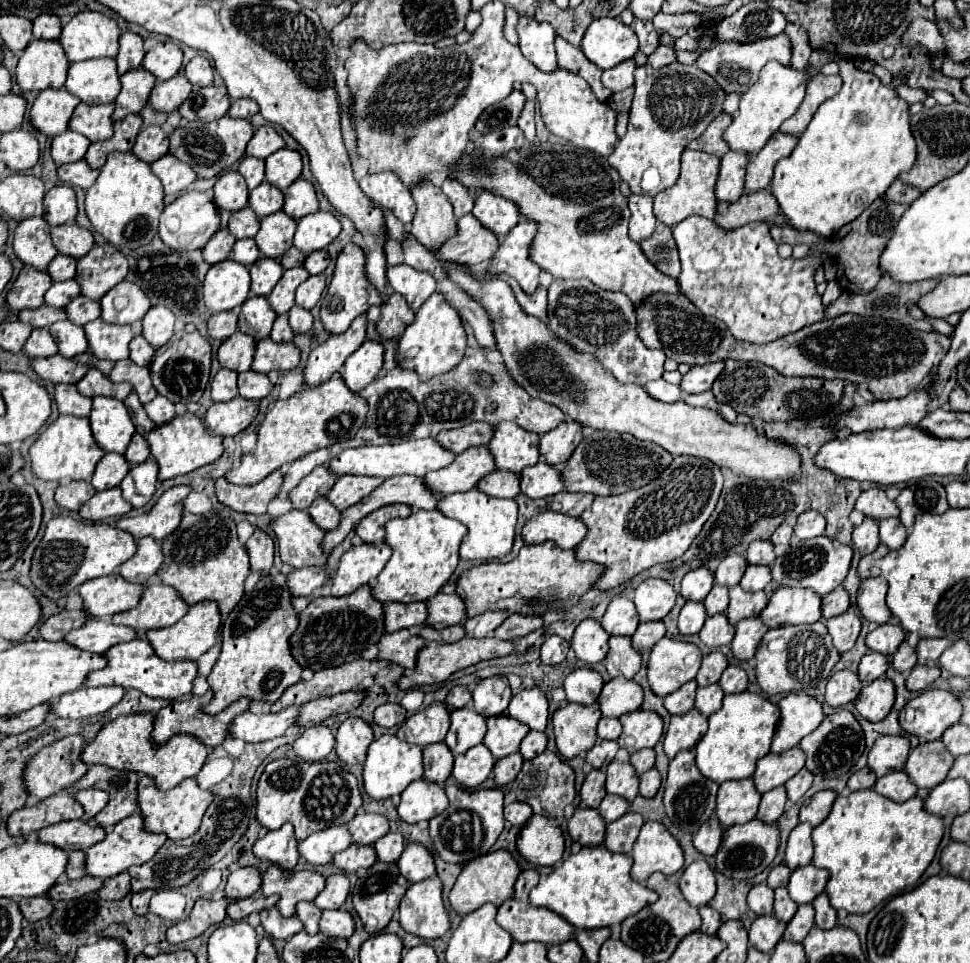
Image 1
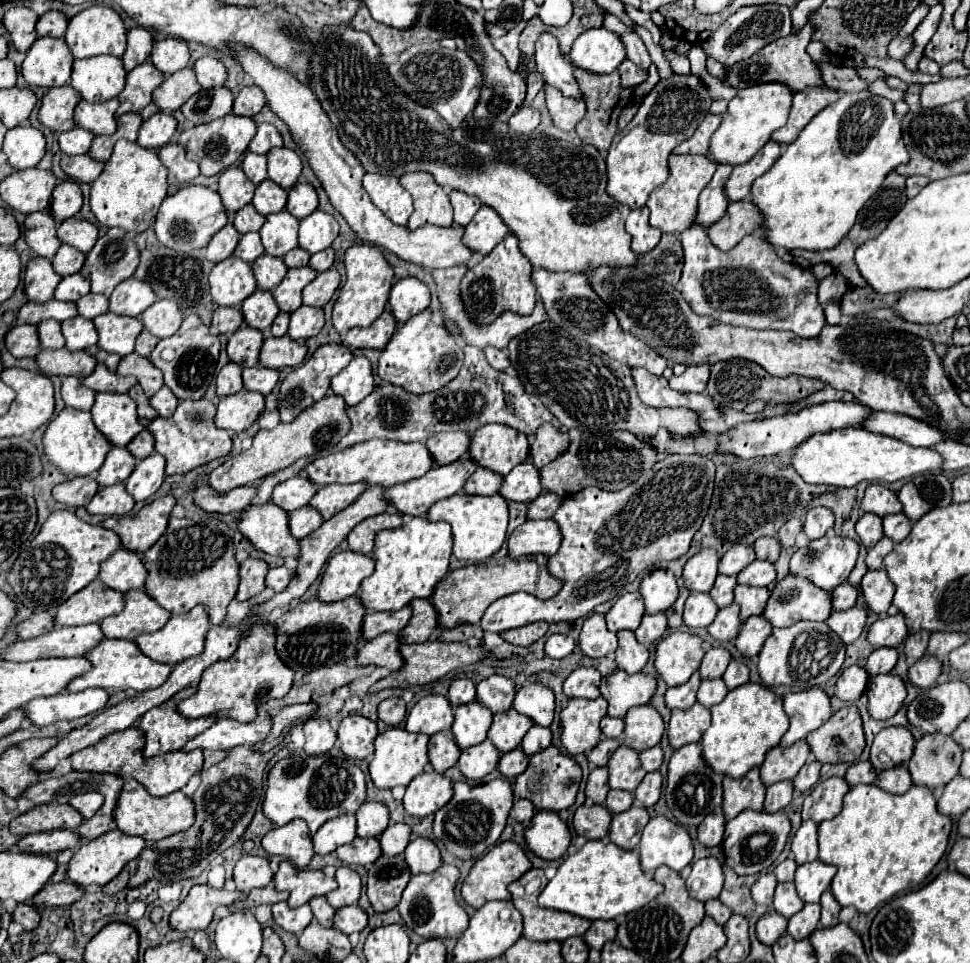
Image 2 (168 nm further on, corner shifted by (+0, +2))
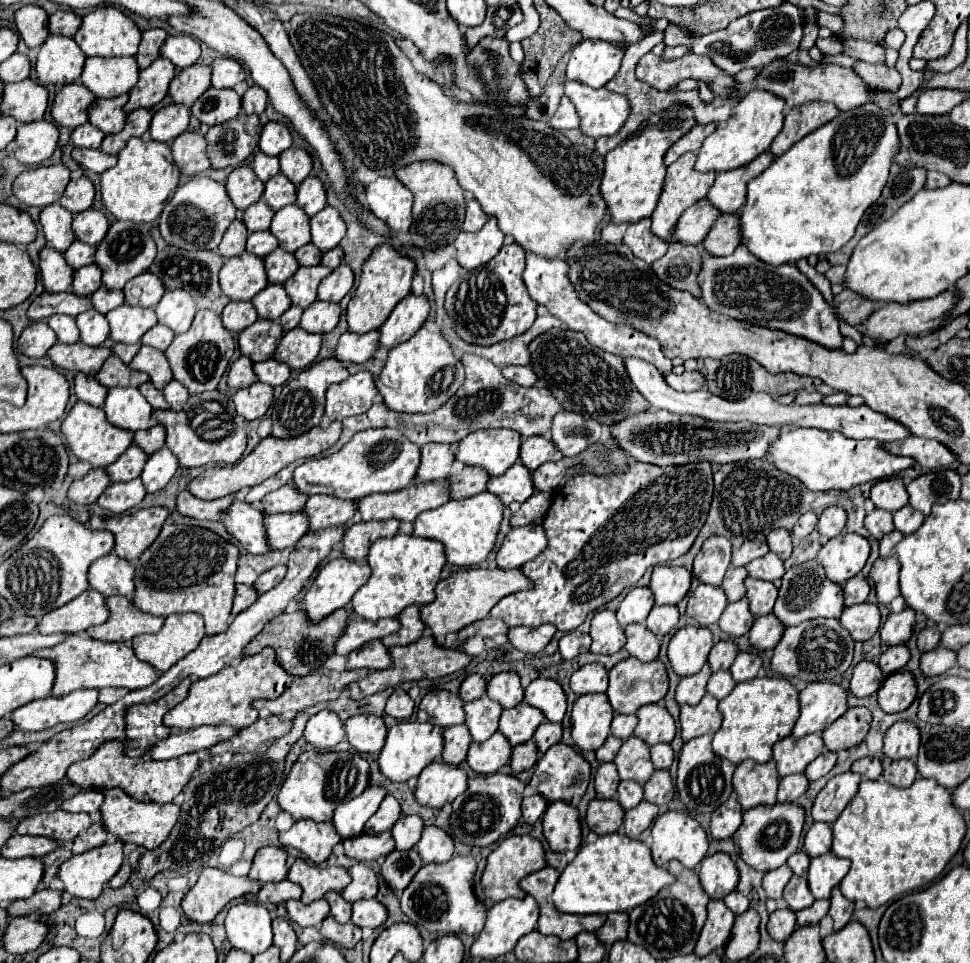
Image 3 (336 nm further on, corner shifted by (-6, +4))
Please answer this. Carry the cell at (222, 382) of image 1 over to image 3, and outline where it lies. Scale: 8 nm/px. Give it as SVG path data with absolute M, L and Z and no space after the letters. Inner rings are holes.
M239 356L231 366L227 374L227 386L229 388L247 388L255 382L253 374L253 362L247 356Z

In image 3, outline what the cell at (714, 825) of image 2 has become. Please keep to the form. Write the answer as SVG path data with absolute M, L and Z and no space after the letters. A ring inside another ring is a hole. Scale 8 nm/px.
M731 796L725 804L721 804L721 806L713 812L713 816L711 816L711 826L709 826L711 836L713 836L715 840L731 838L733 832L735 832L735 830L739 828L739 824L741 824L741 814L743 814L743 810L741 810L737 798Z

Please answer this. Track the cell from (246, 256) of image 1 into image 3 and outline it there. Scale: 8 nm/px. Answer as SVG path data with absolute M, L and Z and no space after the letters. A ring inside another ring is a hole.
M269 230L249 234L247 252L251 252L251 254L253 254L253 250L271 250L273 252L275 248L277 248L277 238Z

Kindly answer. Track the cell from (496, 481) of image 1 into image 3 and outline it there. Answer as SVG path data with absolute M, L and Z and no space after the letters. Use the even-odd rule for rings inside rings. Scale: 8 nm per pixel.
M465 466L461 474L449 476L451 498L471 498L475 494L481 494L483 490L487 490L487 482L489 482L487 470Z

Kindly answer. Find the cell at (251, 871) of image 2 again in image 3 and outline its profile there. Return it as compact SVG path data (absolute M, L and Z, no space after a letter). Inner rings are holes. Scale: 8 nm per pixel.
M259 848L251 870L249 870L249 878L257 880L259 884L265 882L281 882L287 878L287 854L283 848Z

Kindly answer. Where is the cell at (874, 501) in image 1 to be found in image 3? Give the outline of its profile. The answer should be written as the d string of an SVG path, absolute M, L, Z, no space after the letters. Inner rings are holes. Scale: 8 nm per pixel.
M897 478L897 480L875 482L873 488L871 488L871 500L881 510L897 512L907 504L909 496L907 496L907 490L905 490L903 482Z

